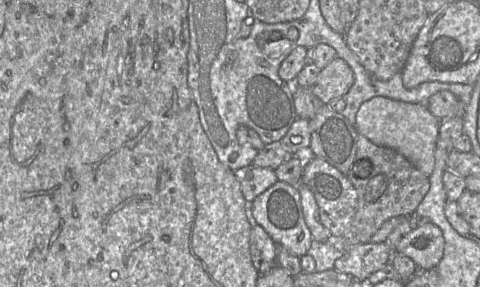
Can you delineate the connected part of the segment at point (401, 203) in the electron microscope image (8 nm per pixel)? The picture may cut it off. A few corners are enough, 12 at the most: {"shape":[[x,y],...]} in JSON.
{"shape":[[359,134],[347,173],[358,194],[338,242],[371,242],[382,224],[413,215],[429,177]]}

